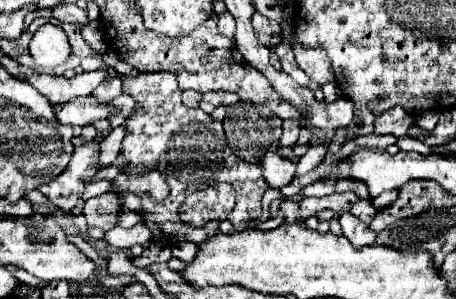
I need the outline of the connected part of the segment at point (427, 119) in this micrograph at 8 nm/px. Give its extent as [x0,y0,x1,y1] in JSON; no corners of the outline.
[417,111,439,129]

